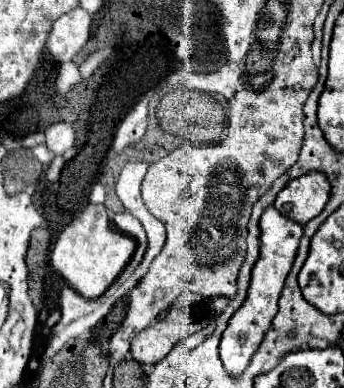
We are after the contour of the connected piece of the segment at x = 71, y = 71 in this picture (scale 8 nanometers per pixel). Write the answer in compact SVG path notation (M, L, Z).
M60 63L58 65L58 77L54 81L58 95L66 95L72 89L72 85L78 81L80 81L80 73L78 73L76 63Z

